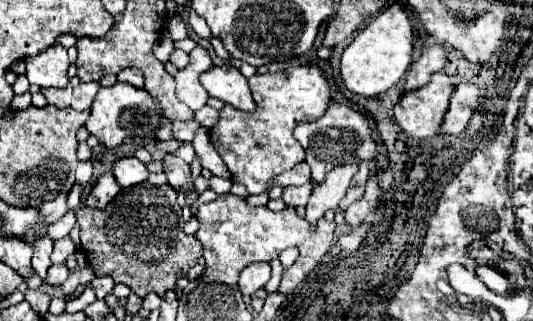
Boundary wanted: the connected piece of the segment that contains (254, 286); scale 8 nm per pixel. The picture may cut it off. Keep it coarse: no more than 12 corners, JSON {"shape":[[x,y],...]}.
{"shape":[[270,264],[246,266],[238,288],[244,296],[254,294],[270,280]]}

